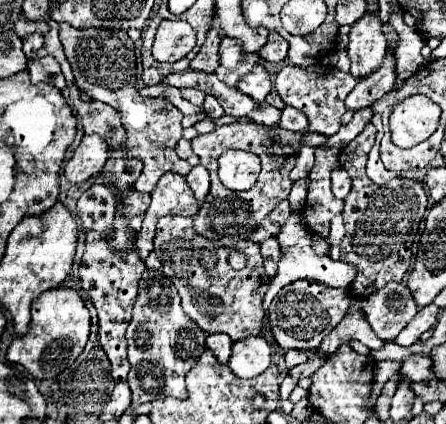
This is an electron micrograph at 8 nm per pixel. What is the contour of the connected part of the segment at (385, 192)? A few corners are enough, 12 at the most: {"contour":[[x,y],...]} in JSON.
{"contour":[[368,124],[342,152],[352,178],[340,260],[350,296],[406,274],[428,210],[422,182],[366,176]]}

